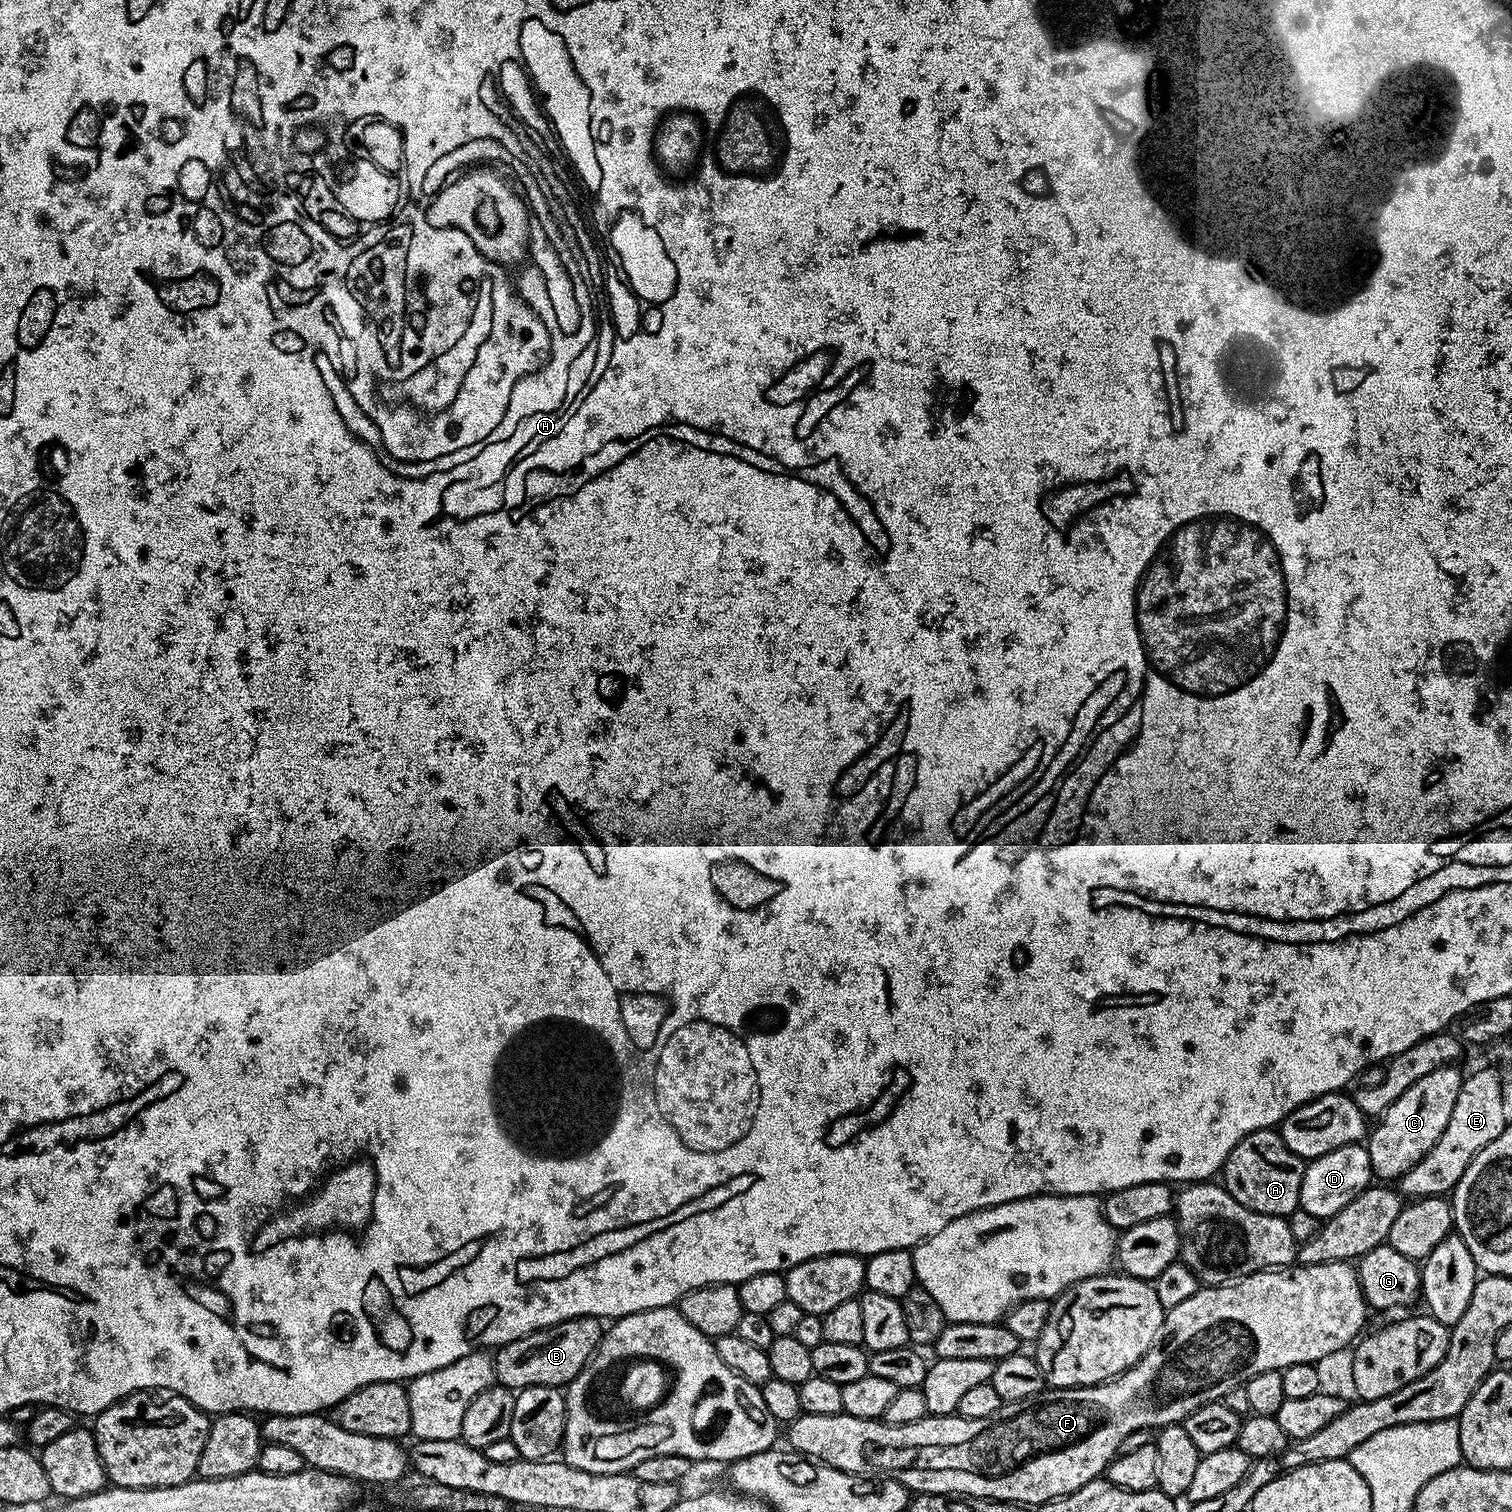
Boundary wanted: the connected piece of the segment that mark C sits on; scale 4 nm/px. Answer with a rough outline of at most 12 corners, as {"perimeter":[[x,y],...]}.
{"perimeter":[[1439,1068],[1366,1140],[1377,1181],[1399,1181],[1442,1138],[1465,1073]]}

